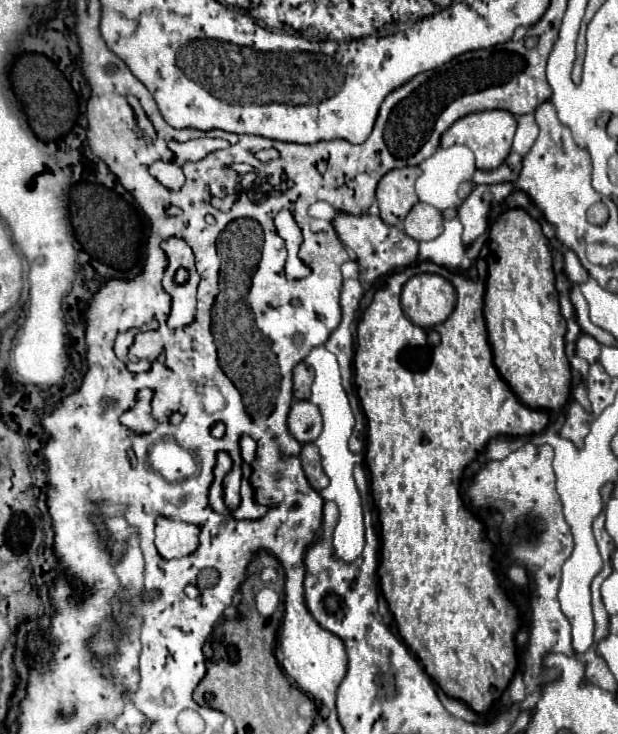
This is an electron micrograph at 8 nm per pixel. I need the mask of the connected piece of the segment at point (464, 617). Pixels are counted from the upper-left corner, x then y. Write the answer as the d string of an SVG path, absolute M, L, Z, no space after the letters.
M409 267L401 273L395 273L387 279L387 283L375 293L373 303L367 307L367 311L363 313L363 319L356 324L356 344L353 358L354 369L354 384L361 401L361 407L365 411L367 417L367 447L365 447L365 465L367 465L367 473L369 473L369 481L371 481L371 493L373 493L373 501L375 507L379 511L379 523L381 523L381 563L377 569L379 581L381 581L381 591L389 603L389 609L395 617L399 635L403 637L403 641L407 643L407 647L419 655L417 659L421 661L421 665L425 667L425 671L435 679L435 683L445 691L445 695L465 701L469 703L469 707L475 713L485 713L493 701L497 701L501 697L501 693L505 691L505 687L509 685L515 669L517 669L517 645L515 645L515 635L521 627L521 619L519 619L519 609L517 605L509 599L509 595L505 593L505 589L501 587L501 579L499 579L499 567L495 563L495 549L493 545L487 541L485 535L485 527L479 521L479 517L469 511L461 499L459 487L461 487L461 479L463 479L463 471L465 467L477 459L479 453L485 451L487 443L495 437L517 437L517 435L537 435L541 431L547 429L549 425L549 415L545 411L533 411L529 407L525 407L523 403L519 403L519 399L513 395L513 391L507 387L507 383L499 377L493 361L491 361L491 347L487 339L487 329L485 329L485 319L483 318L483 305L485 294L485 283L481 280L471 281L465 275L453 275L447 269L443 269L443 277L449 279L453 283L453 287L457 289L457 305L455 311L451 313L451 317L447 321L443 321L441 325L435 327L435 331L441 337L439 345L429 343L427 339L427 331L423 327L413 325L399 303L399 295L401 289L405 285L405 281L419 273L421 267Z

